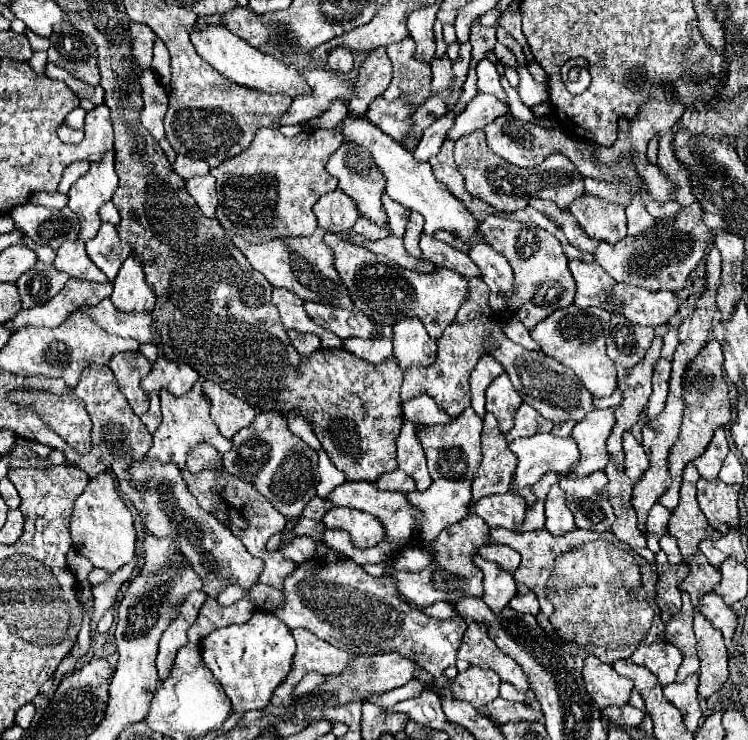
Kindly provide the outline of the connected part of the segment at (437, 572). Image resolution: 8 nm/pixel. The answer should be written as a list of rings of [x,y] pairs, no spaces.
[[[468,514],[464,520],[444,528],[440,536],[432,542],[434,562],[420,572],[390,572],[398,580],[400,594],[412,604],[424,608],[432,606],[436,600],[458,602],[462,596],[478,596],[482,598],[482,570],[474,566],[472,554],[476,554],[478,546],[488,544],[488,526],[478,516]]]

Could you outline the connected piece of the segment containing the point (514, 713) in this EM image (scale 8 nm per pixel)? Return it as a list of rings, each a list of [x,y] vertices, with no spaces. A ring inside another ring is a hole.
[[[496,698],[492,704],[488,704],[488,708],[478,708],[478,712],[488,714],[492,720],[500,724],[520,722],[520,720],[528,720],[528,722],[542,720],[542,712],[538,708],[532,708],[524,702],[508,702],[504,698]]]

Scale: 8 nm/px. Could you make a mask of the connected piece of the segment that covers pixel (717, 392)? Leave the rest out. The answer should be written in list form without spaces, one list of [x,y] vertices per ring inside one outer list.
[[[710,338],[706,348],[700,352],[700,356],[696,356],[696,360],[690,364],[688,368],[688,380],[686,380],[686,410],[684,410],[684,420],[682,420],[682,428],[680,428],[680,440],[672,446],[670,450],[670,476],[672,476],[672,484],[670,488],[660,496],[660,504],[664,504],[666,508],[676,508],[678,504],[678,490],[682,480],[678,480],[678,476],[682,476],[686,464],[690,464],[692,460],[696,460],[698,456],[702,456],[702,452],[706,450],[706,446],[710,444],[714,430],[720,426],[726,426],[730,422],[732,416],[732,408],[730,408],[730,400],[728,400],[728,382],[724,376],[724,356],[722,356],[722,346],[718,340]]]

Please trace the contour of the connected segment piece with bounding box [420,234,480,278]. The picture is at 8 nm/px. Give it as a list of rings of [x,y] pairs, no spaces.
[[[422,234],[420,238],[420,248],[424,252],[424,258],[434,262],[438,268],[452,268],[462,276],[480,276],[480,270],[476,264],[470,260],[470,256],[446,242],[440,242],[432,238],[430,234]]]

